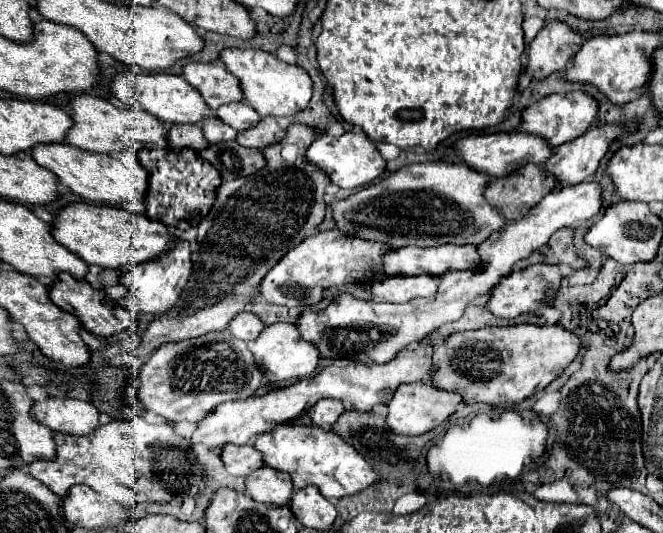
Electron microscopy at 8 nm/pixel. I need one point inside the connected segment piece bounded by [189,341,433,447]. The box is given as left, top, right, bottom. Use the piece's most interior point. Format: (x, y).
(362, 387)

